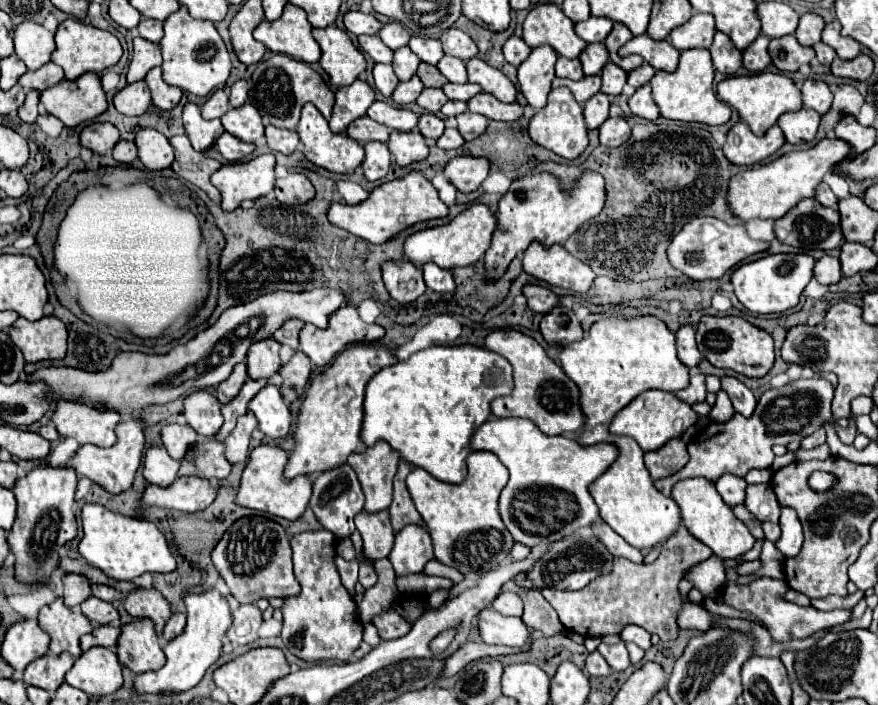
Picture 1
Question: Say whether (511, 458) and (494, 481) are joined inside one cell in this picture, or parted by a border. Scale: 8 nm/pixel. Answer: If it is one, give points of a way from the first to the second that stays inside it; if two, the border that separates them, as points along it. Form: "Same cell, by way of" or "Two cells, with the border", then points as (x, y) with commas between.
Two cells, with the border (473, 451), (494, 452), (500, 459), (500, 462), (508, 469), (509, 480), (499, 499), (499, 511), (505, 527), (512, 533)

